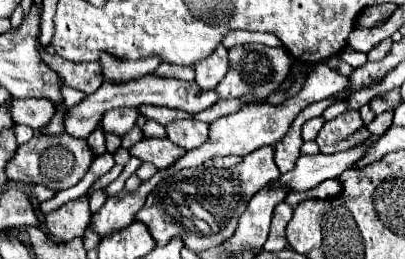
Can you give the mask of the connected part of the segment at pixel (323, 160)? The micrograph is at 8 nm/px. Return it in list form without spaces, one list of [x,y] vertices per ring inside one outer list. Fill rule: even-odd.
[[[371,135],[369,141],[361,143],[359,147],[353,147],[353,149],[341,151],[341,153],[333,153],[333,155],[323,155],[323,153],[301,155],[297,159],[295,169],[285,173],[285,175],[281,175],[275,183],[277,185],[287,185],[293,191],[313,189],[321,181],[335,179],[343,171],[351,169],[363,157],[363,153],[367,153],[369,145],[373,145],[377,139],[379,139],[377,135]]]

